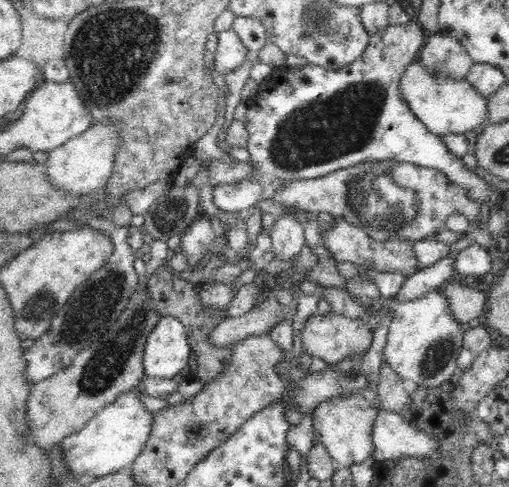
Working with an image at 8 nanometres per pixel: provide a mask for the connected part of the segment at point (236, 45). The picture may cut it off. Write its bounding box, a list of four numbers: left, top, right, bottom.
[216,27,251,76]

